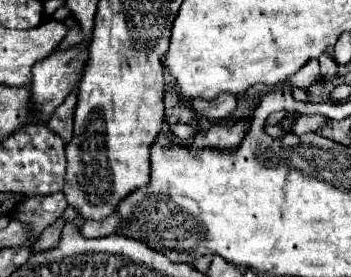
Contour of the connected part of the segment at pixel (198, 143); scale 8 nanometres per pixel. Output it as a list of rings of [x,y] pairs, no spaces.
[[[241,119],[231,127],[211,125],[207,131],[199,131],[193,137],[191,149],[203,149],[203,147],[209,147],[209,149],[235,149],[241,143],[241,139],[245,137],[247,127],[249,127],[247,119]]]

